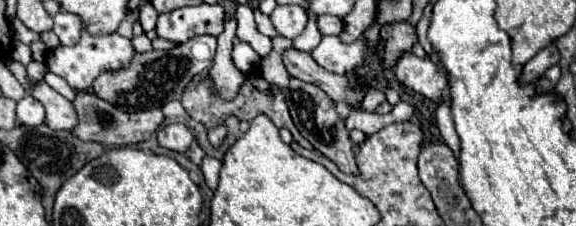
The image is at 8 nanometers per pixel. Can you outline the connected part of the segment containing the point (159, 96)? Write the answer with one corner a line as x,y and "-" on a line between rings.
197,36
185,42
183,46
175,46
173,50
151,50
145,54
135,54
131,64
121,70
107,70
93,82
93,92
117,106
119,110
151,110
161,108
165,102
181,98
183,90
189,86
189,82
199,80
205,70
213,64
217,48
215,36

